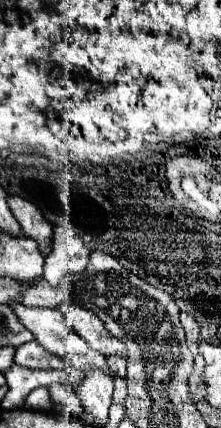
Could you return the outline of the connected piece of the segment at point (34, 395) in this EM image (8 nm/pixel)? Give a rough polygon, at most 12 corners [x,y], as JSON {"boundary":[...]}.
{"boundary":[[39,387],[25,399],[27,409],[55,407],[49,389]]}

